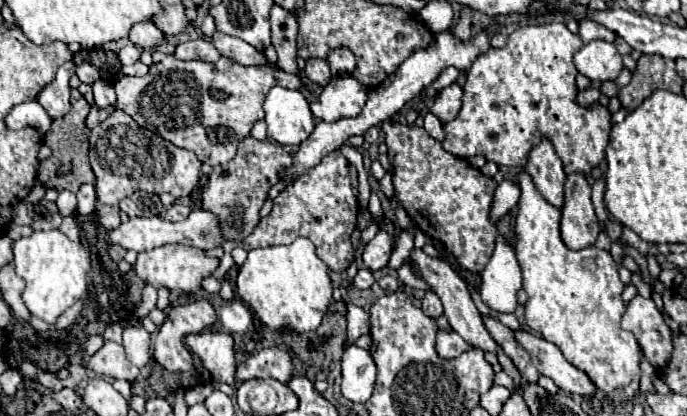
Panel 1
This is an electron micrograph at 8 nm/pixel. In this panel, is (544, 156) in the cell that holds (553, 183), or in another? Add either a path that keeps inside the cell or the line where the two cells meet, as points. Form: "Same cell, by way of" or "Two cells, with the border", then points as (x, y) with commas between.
Same cell, by way of (553, 186), (544, 183)

